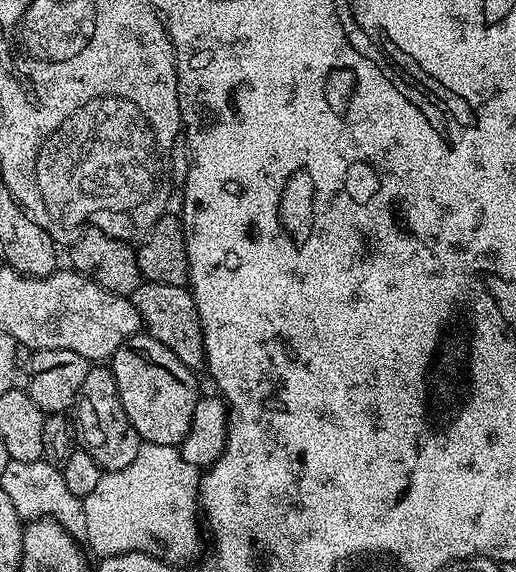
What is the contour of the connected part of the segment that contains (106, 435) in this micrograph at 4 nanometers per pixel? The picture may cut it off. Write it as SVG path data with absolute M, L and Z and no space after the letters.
M89 367L86 379L82 382L82 390L78 390L78 398L74 405L75 412L74 424L78 429L79 439L101 470L104 472L126 470L126 466L130 466L130 462L138 458L142 441L138 430L130 426L130 418L126 418L126 410L122 410L122 398L118 398L118 386L114 382L111 367Z

